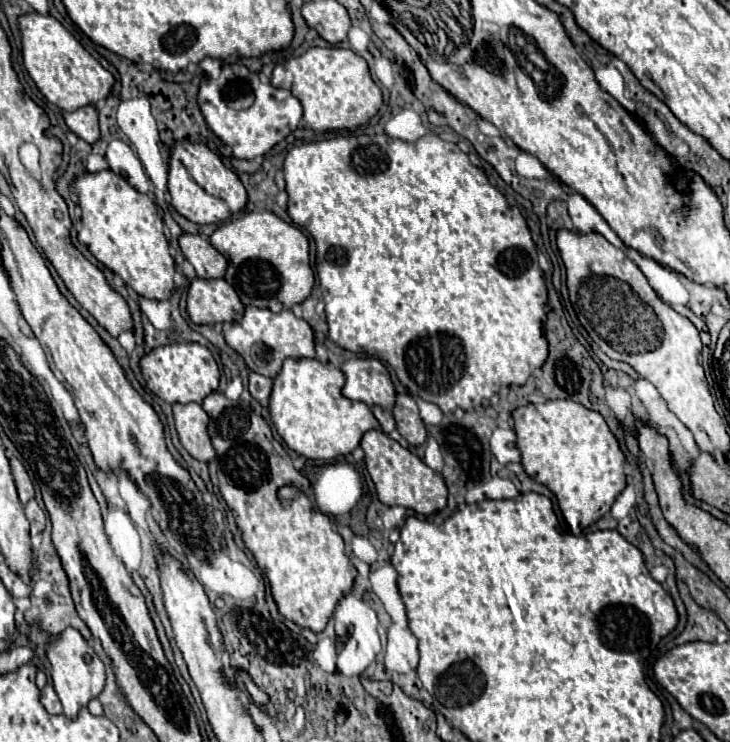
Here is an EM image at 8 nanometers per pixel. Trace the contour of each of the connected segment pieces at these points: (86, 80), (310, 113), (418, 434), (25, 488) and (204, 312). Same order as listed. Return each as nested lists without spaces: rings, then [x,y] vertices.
[[[37,12],[19,16],[23,64],[37,84],[41,94],[61,110],[77,110],[81,106],[93,106],[105,100],[113,88],[113,74],[107,72],[75,38],[63,28],[53,16],[43,16]]]
[[[309,48],[301,56],[291,56],[277,64],[271,74],[271,84],[291,90],[303,104],[303,120],[315,130],[353,130],[367,124],[383,104],[383,94],[373,82],[367,62],[347,48]]]
[[[399,394],[395,408],[393,408],[393,418],[397,422],[399,434],[411,444],[411,446],[421,446],[427,438],[427,430],[421,422],[419,408],[413,402],[409,394]]]
[[[11,458],[11,472],[13,472],[13,480],[15,480],[15,486],[17,486],[19,500],[25,504],[25,502],[31,500],[33,494],[35,494],[33,484],[31,484],[31,478],[29,478],[25,466],[23,466],[17,458]]]
[[[195,278],[187,290],[187,314],[193,324],[241,320],[243,304],[225,280]]]

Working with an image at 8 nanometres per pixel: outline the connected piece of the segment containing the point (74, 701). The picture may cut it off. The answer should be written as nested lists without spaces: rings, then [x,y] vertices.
[[[65,630],[57,642],[53,642],[47,648],[47,658],[51,662],[51,678],[53,686],[61,698],[61,704],[65,708],[65,716],[69,720],[75,720],[79,710],[85,708],[93,698],[97,698],[105,686],[105,666],[95,654],[95,650],[83,640],[83,636],[77,630]]]

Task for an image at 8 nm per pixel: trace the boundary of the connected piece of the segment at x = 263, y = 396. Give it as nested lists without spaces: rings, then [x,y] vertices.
[[[249,372],[249,394],[255,400],[267,400],[269,394],[271,394],[271,386],[273,386],[271,378],[255,374],[255,372]]]

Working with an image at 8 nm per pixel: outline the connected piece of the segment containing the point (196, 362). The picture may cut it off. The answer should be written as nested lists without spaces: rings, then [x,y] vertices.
[[[175,342],[175,344],[153,348],[149,354],[145,354],[139,360],[139,366],[147,388],[169,404],[175,402],[201,404],[203,398],[215,392],[219,386],[219,368],[213,354],[209,352],[209,348],[195,342]]]

